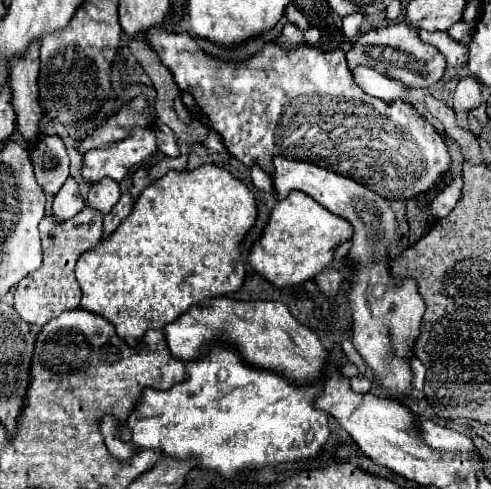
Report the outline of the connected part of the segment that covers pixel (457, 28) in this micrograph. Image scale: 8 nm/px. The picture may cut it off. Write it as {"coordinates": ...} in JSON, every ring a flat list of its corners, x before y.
{"coordinates":[[458,21,450,27,450,37,462,43,468,43,472,39,472,27,466,21]]}

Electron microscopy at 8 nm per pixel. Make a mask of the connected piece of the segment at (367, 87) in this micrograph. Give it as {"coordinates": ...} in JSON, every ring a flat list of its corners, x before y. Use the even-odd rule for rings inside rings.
{"coordinates":[[356,67,356,71,352,75,366,93,370,93,372,97,384,99,384,101,398,101,398,99,406,101,412,91,408,85,402,85,402,81,382,77,382,73,378,73,370,67]]}

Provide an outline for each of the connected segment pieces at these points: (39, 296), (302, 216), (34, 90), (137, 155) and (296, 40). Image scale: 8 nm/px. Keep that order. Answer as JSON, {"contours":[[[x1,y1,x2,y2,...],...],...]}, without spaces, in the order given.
{"contours":[[[84,205,82,211,74,215,70,221,58,221,52,213,44,215,44,219,40,221,44,261,40,269,24,277,14,291,14,309,26,323,46,325,60,313,80,307,82,293,74,277,74,265,82,251,92,249,98,243,98,239,102,239,102,223,104,223,102,213,98,213,98,209,90,209,90,205]],[[292,191,286,199,280,199,270,211,268,223,260,239,248,253,250,265,276,287,298,285,332,263,334,249,352,237,352,225,324,209,312,197,302,191]],[[32,43,26,57,16,61,10,69,10,89,12,89,12,107,18,115,18,129,28,139,34,141,40,129,42,109,38,105,38,47]],[[152,127,132,129,132,133,126,139,110,147,86,151,82,175,92,183,96,183,102,177,122,181,122,177,130,169,136,169,138,165,146,163,154,153,158,153,158,149]],[[286,21,284,23,284,29,282,29,282,37,278,39,278,43,282,47,296,47,296,45,304,43,304,37,302,37,300,29,292,25,292,21]]]}

